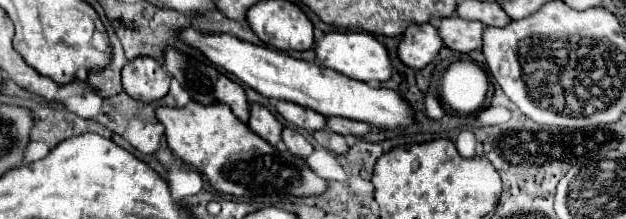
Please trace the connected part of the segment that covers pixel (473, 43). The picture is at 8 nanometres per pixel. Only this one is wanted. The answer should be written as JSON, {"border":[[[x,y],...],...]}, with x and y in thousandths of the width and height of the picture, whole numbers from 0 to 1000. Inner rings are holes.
{"border":[[[733,73],[708,82],[701,110],[701,155],[714,219],[730,237],[752,237],[772,210],[775,119],[765,100],[740,91]]]}

